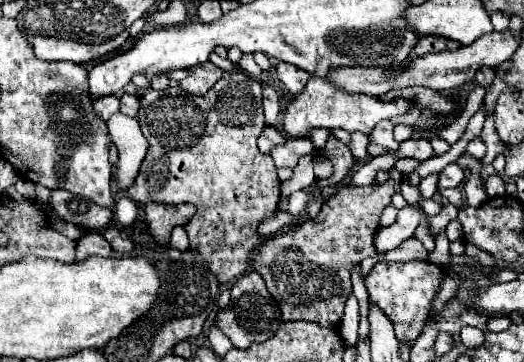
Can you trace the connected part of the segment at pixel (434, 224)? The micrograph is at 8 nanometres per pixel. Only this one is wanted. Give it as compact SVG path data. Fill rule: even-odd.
M451 203L445 205L437 215L427 217L427 229L429 229L431 237L435 239L435 237L439 237L441 233L445 233L447 223L449 223L451 219L455 219L455 217L457 217L457 209L455 209Z

